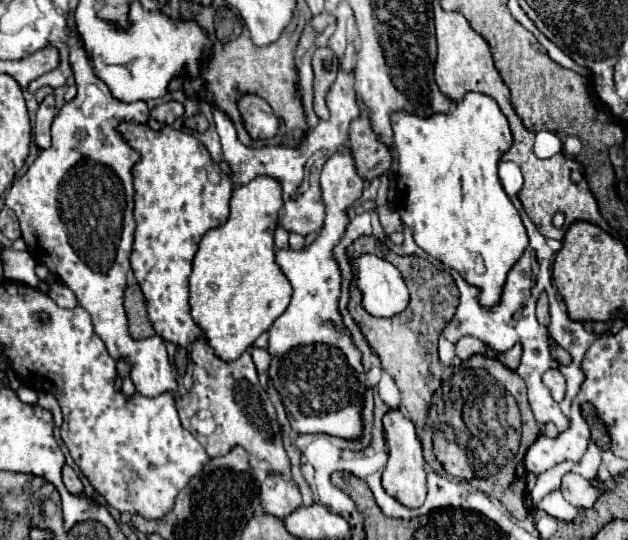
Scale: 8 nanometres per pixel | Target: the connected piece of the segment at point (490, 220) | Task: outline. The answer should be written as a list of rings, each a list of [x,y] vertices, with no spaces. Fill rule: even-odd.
[[[465,92],[465,96],[457,102],[457,108],[449,114],[435,112],[423,118],[413,112],[399,110],[391,116],[391,124],[397,150],[397,194],[393,204],[401,220],[413,230],[415,244],[445,266],[455,268],[469,284],[481,288],[479,300],[483,306],[497,304],[507,272],[527,248],[527,232],[521,216],[497,176],[497,164],[513,144],[505,114],[491,96],[483,92]],[[477,254],[483,268],[475,268]]]

